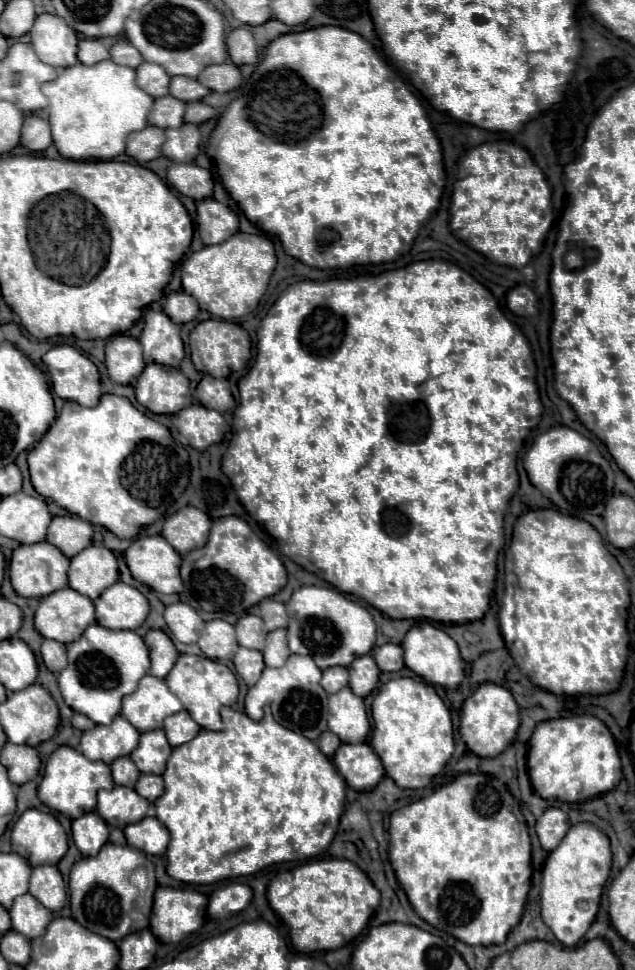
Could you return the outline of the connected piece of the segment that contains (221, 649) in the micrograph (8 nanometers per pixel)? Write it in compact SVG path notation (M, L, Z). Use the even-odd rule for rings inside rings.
M209 620L199 638L199 648L207 658L231 660L239 648L235 628L225 620Z

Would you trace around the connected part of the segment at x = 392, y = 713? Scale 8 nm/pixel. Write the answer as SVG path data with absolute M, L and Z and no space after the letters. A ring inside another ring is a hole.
M399 678L383 684L373 700L371 716L371 748L381 758L387 776L391 776L399 788L425 788L431 778L443 770L455 750L451 714L433 686L425 682Z

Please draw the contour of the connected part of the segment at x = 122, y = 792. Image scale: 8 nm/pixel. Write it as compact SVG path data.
M115 786L111 790L99 792L95 810L111 828L125 828L131 822L139 822L147 816L149 802L133 788Z

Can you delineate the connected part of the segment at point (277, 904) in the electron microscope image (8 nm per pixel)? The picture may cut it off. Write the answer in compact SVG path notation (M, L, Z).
M341 858L312 859L297 866L295 870L277 874L267 888L267 900L271 908L283 918L283 922L289 926L291 944L295 950L309 954L317 950L337 950L351 942L355 936L359 936L368 926L371 914L377 910L381 894L371 884L367 874L359 870L357 864Z

